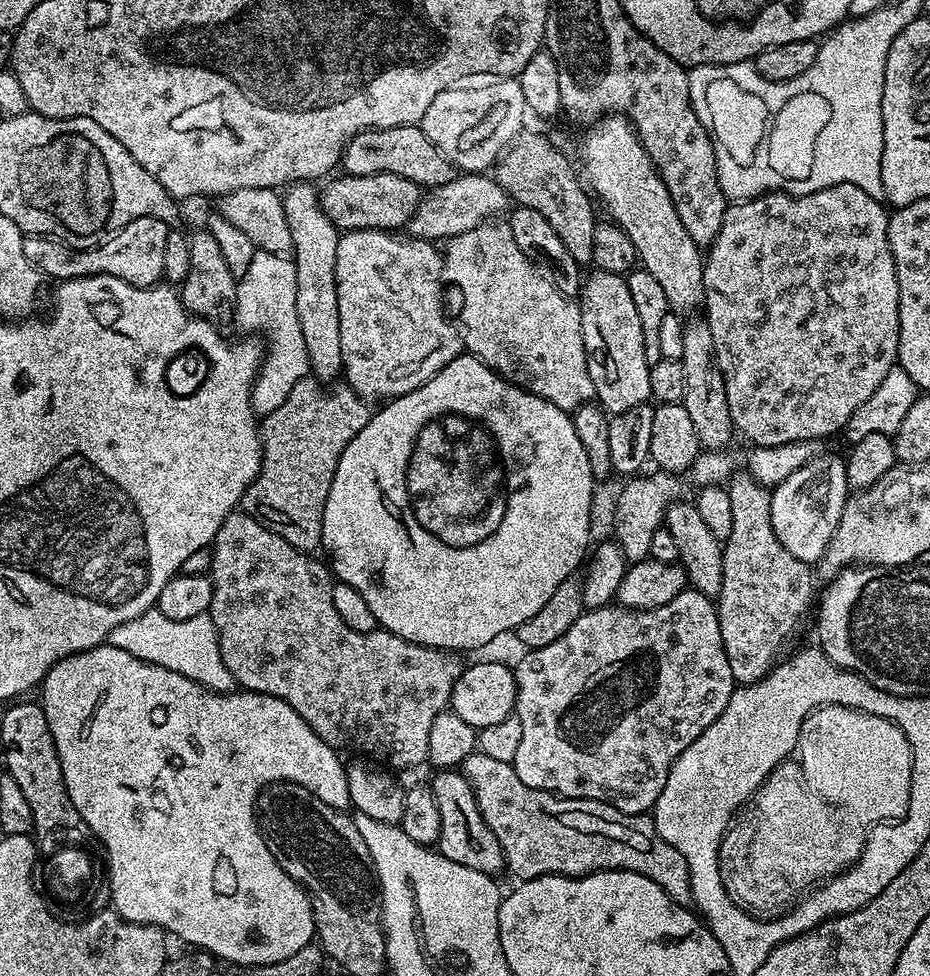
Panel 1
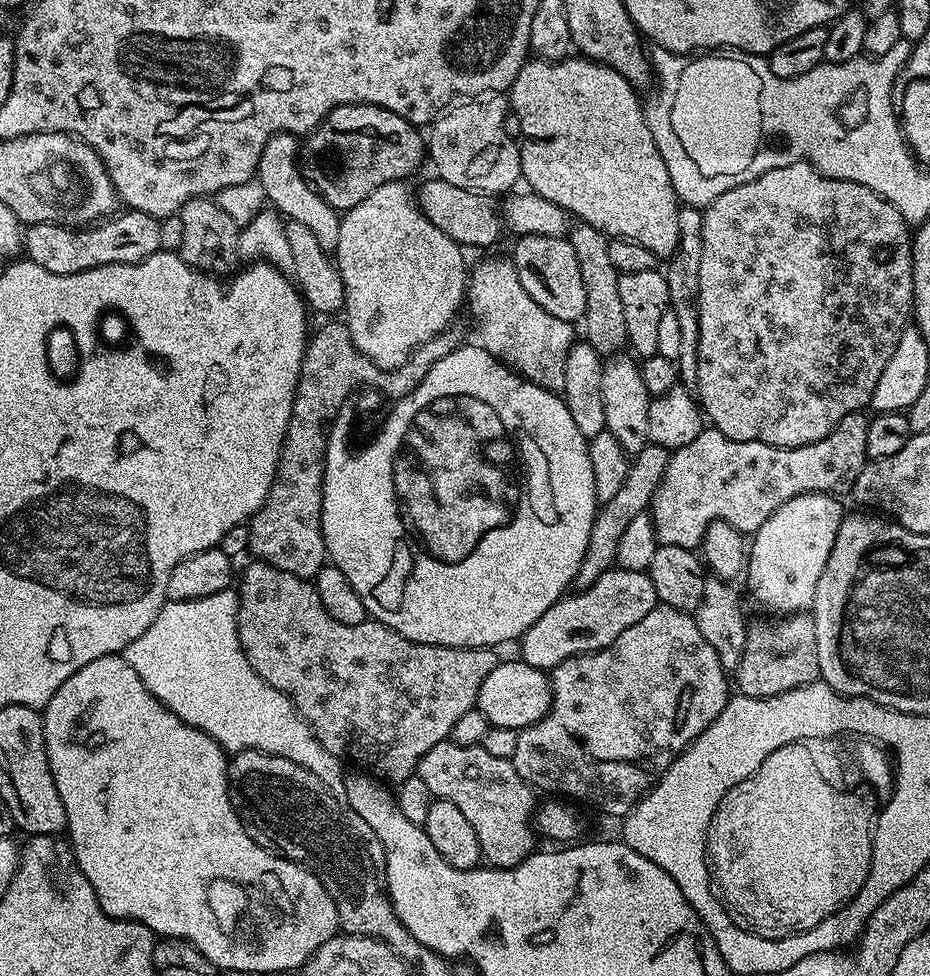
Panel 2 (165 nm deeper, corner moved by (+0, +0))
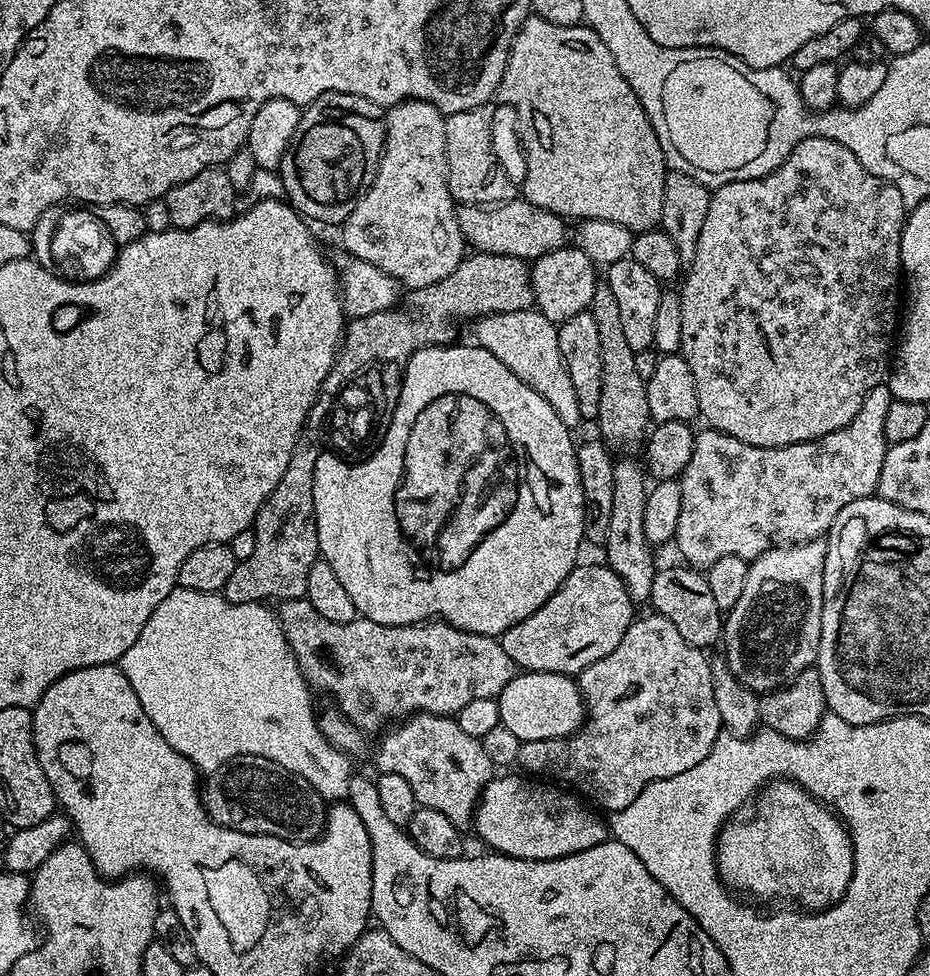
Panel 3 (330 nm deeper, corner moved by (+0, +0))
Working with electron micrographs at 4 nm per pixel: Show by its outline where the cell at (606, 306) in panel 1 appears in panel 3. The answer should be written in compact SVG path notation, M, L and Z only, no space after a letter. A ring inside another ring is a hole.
M617 459L614 463L614 499L610 505L610 531L606 534L602 552L608 555L607 567L613 568L618 578L622 578L633 602L640 602L640 600L647 601L651 597L658 564L652 561L654 548L649 544L646 529L642 526L649 485L644 484L646 472L641 461L636 460Z

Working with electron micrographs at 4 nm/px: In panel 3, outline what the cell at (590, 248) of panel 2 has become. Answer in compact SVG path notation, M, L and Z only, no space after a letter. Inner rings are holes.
M607 282L597 283L590 311L594 322L598 322L598 338L602 345L602 398L598 398L598 414L594 418L594 424L600 427L599 439L612 450L643 445L652 420L646 398L648 386L642 374L638 374L638 366L634 366L636 352L626 343L618 305Z

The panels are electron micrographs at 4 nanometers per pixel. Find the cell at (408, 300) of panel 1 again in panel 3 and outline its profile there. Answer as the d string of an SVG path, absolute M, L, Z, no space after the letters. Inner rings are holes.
M421 100L393 104L386 112L384 153L380 156L374 182L361 196L358 206L354 206L351 214L344 219L343 251L370 262L370 266L378 266L382 274L405 289L437 284L453 272L466 255L466 241L456 217L457 207L448 189L445 113Z

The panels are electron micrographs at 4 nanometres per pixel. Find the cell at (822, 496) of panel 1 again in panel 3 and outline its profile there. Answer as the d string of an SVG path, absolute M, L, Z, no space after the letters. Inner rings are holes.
M827 539L808 540L804 544L785 544L766 550L757 558L751 561L746 574L746 586L742 589L742 598L734 602L734 606L726 613L722 620L722 655L728 661L730 670L742 686L746 686L750 691L757 694L767 694L783 688L790 681L802 674L802 670L813 667L816 656L820 653L820 639L822 638L822 602L824 601L824 563L826 562L826 550L828 549Z

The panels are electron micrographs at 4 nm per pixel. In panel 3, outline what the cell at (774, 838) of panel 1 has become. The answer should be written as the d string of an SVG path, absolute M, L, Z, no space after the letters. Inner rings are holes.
M787 778L772 780L769 784L765 784L755 797L751 808L752 813L750 813L745 820L740 820L741 818L729 819L724 827L720 829L719 836L716 837L716 872L720 875L720 881L724 884L724 887L736 894L745 892L746 895L753 896L753 898L748 897L753 901L793 900L794 903L801 904L801 906L796 906L799 906L804 910L823 910L831 908L832 905L839 902L850 886L850 882L852 881L852 871L854 870L852 837L848 835L848 830L844 821L841 820L831 808L825 806L821 801L817 800L815 796L810 795L801 784L796 783L796 785L790 786L790 780Z

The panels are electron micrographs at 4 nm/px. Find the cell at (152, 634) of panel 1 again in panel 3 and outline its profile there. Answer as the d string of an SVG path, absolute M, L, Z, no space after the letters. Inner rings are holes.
M177 586L172 589L170 595L162 598L162 602L158 602L158 610L150 614L150 622L146 622L146 626L142 626L142 634L138 634L138 642L134 642L134 646L126 650L126 654L118 662L118 667L126 674L130 686L134 686L134 694L138 694L138 702L142 702L142 710L146 710L150 722L154 722L158 734L162 734L162 738L166 738L166 742L170 742L170 746L174 746L178 754L185 756L194 765L197 773L211 774L214 770L218 770L218 766L230 762L236 756L261 756L270 758L278 762L278 766L306 778L306 782L310 782L310 786L314 786L316 793L323 796L325 801L347 801L352 790L354 775L352 764L348 761L351 759L345 753L339 752L322 734L317 709L312 709L313 693L310 691L310 685L300 673L296 656L286 642L286 634L280 624L279 615L268 608L271 607L264 602L231 604L219 592L199 592Z

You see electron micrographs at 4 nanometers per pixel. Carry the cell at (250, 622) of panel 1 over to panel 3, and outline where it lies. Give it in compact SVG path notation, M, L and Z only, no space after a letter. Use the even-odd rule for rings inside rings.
M307 598L283 601L278 615L286 642L295 654L305 680L317 693L320 691L333 696L335 707L365 734L379 733L387 720L400 722L418 712L455 717L462 706L474 702L474 698L499 698L502 690L506 690L506 686L518 675L514 658L502 650L497 637L467 632L439 618L423 624L379 624L363 618L354 622L329 622L318 614L318 610L314 610L314 606L310 606Z

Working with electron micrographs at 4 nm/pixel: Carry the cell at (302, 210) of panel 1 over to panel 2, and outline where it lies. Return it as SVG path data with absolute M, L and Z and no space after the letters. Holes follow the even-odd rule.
M279 132L277 136L269 138L260 159L258 179L267 196L267 203L274 206L281 217L302 222L302 226L308 227L314 233L314 238L318 238L325 252L335 253L341 213L321 198L320 193L310 183L309 177L302 171L302 148L296 144L299 144L297 137L291 132Z

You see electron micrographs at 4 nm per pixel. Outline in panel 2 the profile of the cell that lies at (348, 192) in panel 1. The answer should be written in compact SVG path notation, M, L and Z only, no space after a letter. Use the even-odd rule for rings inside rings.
M433 178L418 188L418 203L421 210L458 245L472 248L488 248L500 236L502 232L502 212L495 204L493 197L488 194L462 190L462 186L453 186L450 182ZM469 244L469 245L468 245Z

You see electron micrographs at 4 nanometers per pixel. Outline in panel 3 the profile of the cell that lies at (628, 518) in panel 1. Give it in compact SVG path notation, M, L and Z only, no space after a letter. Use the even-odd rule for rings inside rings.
M882 382L878 386L874 386L870 390L870 394L866 394L866 402L862 406L862 410L842 430L834 430L817 440L802 442L801 444L791 444L781 448L750 446L746 442L738 442L738 438L730 438L726 434L717 432L714 428L705 427L703 430L697 431L696 441L694 442L694 454L690 454L690 462L686 466L686 470L678 478L680 481L682 510L678 510L678 530L676 531L674 548L680 551L680 556L684 559L681 561L689 568L707 570L714 562L718 562L718 558L737 556L751 562L757 560L766 550L777 546L804 544L808 540L821 539L831 529L832 523L836 521L838 514L842 510L842 506L850 506L850 502L858 502L862 498L875 493L878 486L878 474L882 472L882 462L886 458L890 447L886 438L884 422L886 422L886 410L892 400L887 383Z

